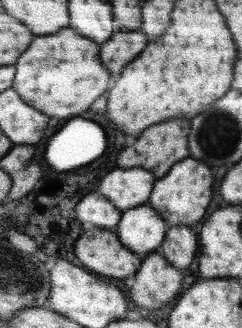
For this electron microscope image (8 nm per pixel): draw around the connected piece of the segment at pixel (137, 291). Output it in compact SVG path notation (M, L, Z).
M160 253L149 254L143 258L143 263L140 264L140 269L129 280L130 301L138 307L144 309L158 309L162 305L166 305L168 301L172 301L180 287L182 287L182 271L176 271L174 265L170 265L170 261Z

